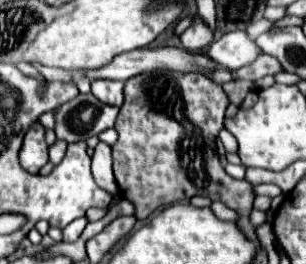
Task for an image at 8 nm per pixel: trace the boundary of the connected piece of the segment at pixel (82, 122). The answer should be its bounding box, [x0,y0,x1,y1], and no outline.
[55,94,117,142]

